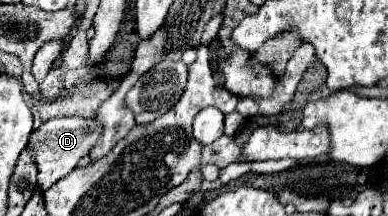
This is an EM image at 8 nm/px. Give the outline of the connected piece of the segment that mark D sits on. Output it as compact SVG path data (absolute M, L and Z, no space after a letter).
M77 116L69 118L53 118L49 122L43 122L29 140L29 150L35 154L35 164L39 168L37 174L37 184L41 190L51 188L55 182L65 178L83 156L89 156L93 146L99 142L99 136L103 132L103 126L95 120L85 120Z

